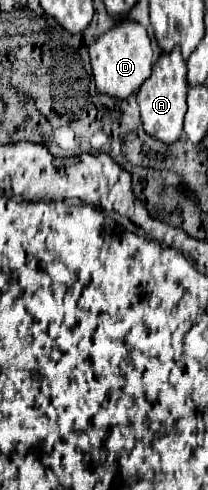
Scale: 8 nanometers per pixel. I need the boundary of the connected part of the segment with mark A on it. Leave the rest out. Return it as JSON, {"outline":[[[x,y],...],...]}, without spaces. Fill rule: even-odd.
{"outline":[[[174,48],[170,54],[162,54],[158,58],[158,62],[154,64],[152,76],[138,90],[140,118],[142,118],[146,134],[150,134],[152,138],[164,144],[176,142],[182,136],[182,122],[186,114],[186,94],[188,94],[186,62],[180,54],[180,48]]]}

